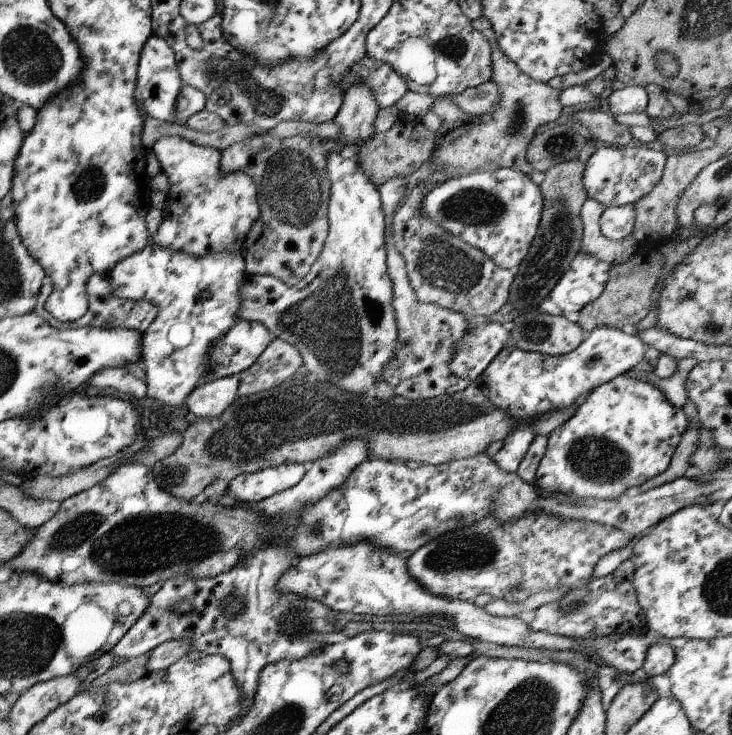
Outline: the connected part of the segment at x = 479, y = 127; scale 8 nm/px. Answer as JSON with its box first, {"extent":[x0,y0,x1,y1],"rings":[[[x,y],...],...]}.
{"extent":[430,15,563,180],"rings":[[[481,15],[480,18],[472,21],[472,26],[474,26],[478,32],[482,32],[491,45],[493,71],[491,80],[498,86],[498,90],[500,90],[500,104],[498,104],[492,112],[485,113],[478,117],[459,110],[458,104],[456,104],[454,100],[450,100],[450,98],[437,97],[436,102],[432,104],[430,110],[442,120],[442,128],[440,128],[440,138],[438,142],[436,142],[430,160],[440,168],[443,178],[462,177],[475,173],[476,171],[490,171],[507,167],[516,168],[523,174],[538,180],[540,176],[533,170],[530,162],[526,160],[527,149],[542,124],[552,123],[561,116],[563,107],[560,103],[560,90],[524,75],[524,72],[521,72],[520,68],[517,68],[516,64],[513,64],[512,60],[509,60],[508,56],[505,56],[504,52],[500,49],[495,31],[492,30],[492,22],[490,22],[486,16]]]}

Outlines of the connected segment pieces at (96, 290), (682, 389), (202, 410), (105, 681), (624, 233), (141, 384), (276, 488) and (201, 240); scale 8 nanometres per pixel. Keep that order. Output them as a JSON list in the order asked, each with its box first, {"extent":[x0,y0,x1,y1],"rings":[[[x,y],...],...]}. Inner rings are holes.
[{"extent":[35,274,158,334],"rings":[[[92,274],[90,278],[86,281],[86,293],[88,298],[88,311],[82,318],[76,320],[76,322],[61,322],[56,320],[53,316],[51,316],[45,308],[46,300],[48,296],[53,292],[52,280],[50,280],[50,276],[46,276],[44,278],[45,285],[42,286],[42,290],[40,290],[40,294],[38,294],[38,302],[36,304],[35,312],[38,312],[52,328],[57,328],[58,330],[72,330],[74,328],[80,327],[90,327],[90,328],[128,328],[128,330],[138,330],[142,334],[146,331],[146,328],[152,324],[152,320],[156,319],[156,314],[158,310],[156,310],[156,306],[152,304],[152,302],[148,302],[148,300],[122,300],[122,298],[118,298],[118,296],[114,296],[112,284],[108,280],[106,275],[101,274]]]},{"extent":[628,358,699,409],"rings":[[[694,358],[678,359],[676,372],[670,378],[658,378],[654,372],[634,369],[630,370],[628,374],[632,378],[638,378],[638,380],[654,384],[666,396],[666,400],[670,404],[682,409],[689,400],[688,392],[686,391],[686,380],[688,380],[688,376],[696,364],[699,363]]]},{"extent":[186,375,240,418],"rings":[[[238,375],[226,376],[197,386],[190,392],[186,405],[196,418],[220,418],[226,408],[236,400],[240,378]]]},{"extent":[88,652,150,691],"rings":[[[150,652],[140,655],[140,657],[125,660],[122,664],[110,668],[105,674],[96,678],[96,680],[90,684],[88,690],[93,691],[98,690],[98,688],[106,688],[108,684],[116,682],[139,680],[148,673],[146,670],[148,658],[150,658]]]},{"extent":[600,204,636,242],"rings":[[[626,204],[618,207],[606,207],[600,216],[600,230],[605,238],[615,242],[626,240],[633,235],[636,223],[636,206]]]},{"extent":[83,368,147,398],"rings":[[[102,368],[96,375],[92,376],[90,385],[85,385],[83,388],[91,387],[92,384],[98,390],[104,388],[112,388],[112,390],[122,390],[126,394],[134,394],[138,398],[147,396],[147,384],[144,380],[140,380],[130,374],[126,369],[119,368]]]},{"extent":[229,463,308,503],"rings":[[[287,463],[262,471],[239,475],[229,483],[230,496],[240,502],[256,503],[296,487],[308,470],[308,464]]]},{"extent":[149,135,260,256],"rings":[[[178,135],[162,136],[149,152],[154,152],[160,161],[162,172],[167,177],[167,193],[170,197],[168,205],[163,209],[162,224],[150,241],[160,244],[162,248],[184,250],[190,256],[206,256],[214,252],[245,252],[248,232],[254,220],[260,216],[254,180],[242,172],[220,176],[220,150],[192,144]]]}]

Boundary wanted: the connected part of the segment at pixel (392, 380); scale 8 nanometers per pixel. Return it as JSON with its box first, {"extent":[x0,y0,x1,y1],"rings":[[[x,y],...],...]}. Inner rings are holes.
{"extent":[378,176,471,401],"rings":[[[396,176],[378,187],[384,216],[387,220],[385,248],[388,275],[393,285],[392,307],[396,312],[396,323],[398,324],[396,358],[394,358],[393,364],[390,362],[386,364],[386,368],[384,368],[386,374],[384,374],[383,380],[390,385],[395,396],[412,401],[432,400],[441,395],[448,396],[454,392],[465,390],[471,383],[470,380],[464,380],[450,372],[450,364],[452,364],[456,346],[464,340],[464,336],[468,336],[471,322],[464,317],[463,313],[418,300],[416,292],[410,285],[404,256],[401,256],[400,252],[396,250],[396,244],[392,240],[394,211],[402,198],[405,198],[404,193],[407,188],[405,178],[406,176]]]}

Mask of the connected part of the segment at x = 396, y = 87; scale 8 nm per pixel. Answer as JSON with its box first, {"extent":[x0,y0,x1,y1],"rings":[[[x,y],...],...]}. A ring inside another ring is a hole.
{"extent":[340,56,409,109],"rings":[[[364,56],[360,62],[350,66],[340,82],[342,92],[346,92],[352,84],[366,84],[376,98],[379,109],[396,105],[409,91],[407,83],[390,64],[370,56]]]}

